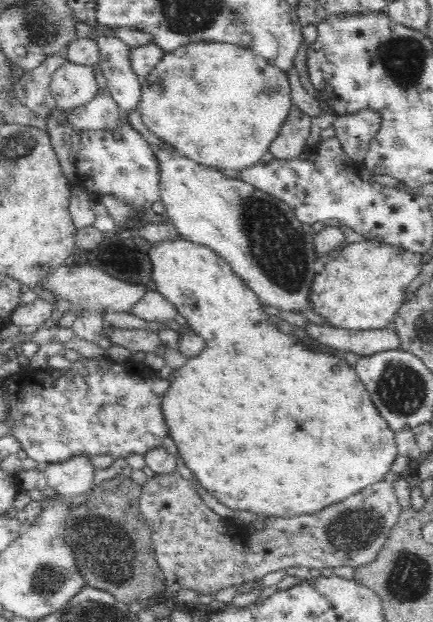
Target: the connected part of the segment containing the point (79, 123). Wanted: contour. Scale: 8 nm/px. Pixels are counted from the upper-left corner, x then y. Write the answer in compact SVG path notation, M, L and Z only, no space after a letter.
M98 90L96 98L78 108L66 109L66 122L76 134L86 130L115 129L119 126L120 108L109 90Z

